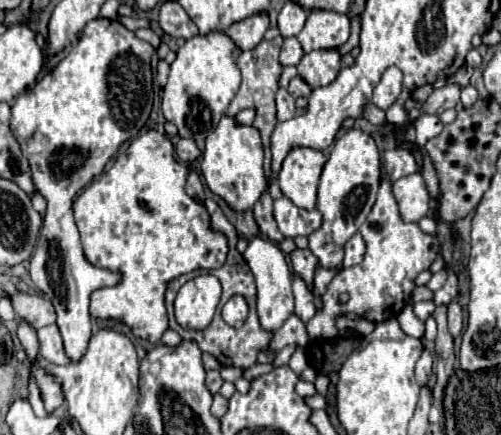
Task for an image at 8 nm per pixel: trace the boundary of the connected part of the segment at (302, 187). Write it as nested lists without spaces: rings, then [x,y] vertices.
[[[299,147],[289,151],[279,173],[279,187],[297,207],[313,211],[317,207],[319,175],[327,157],[321,151]]]

